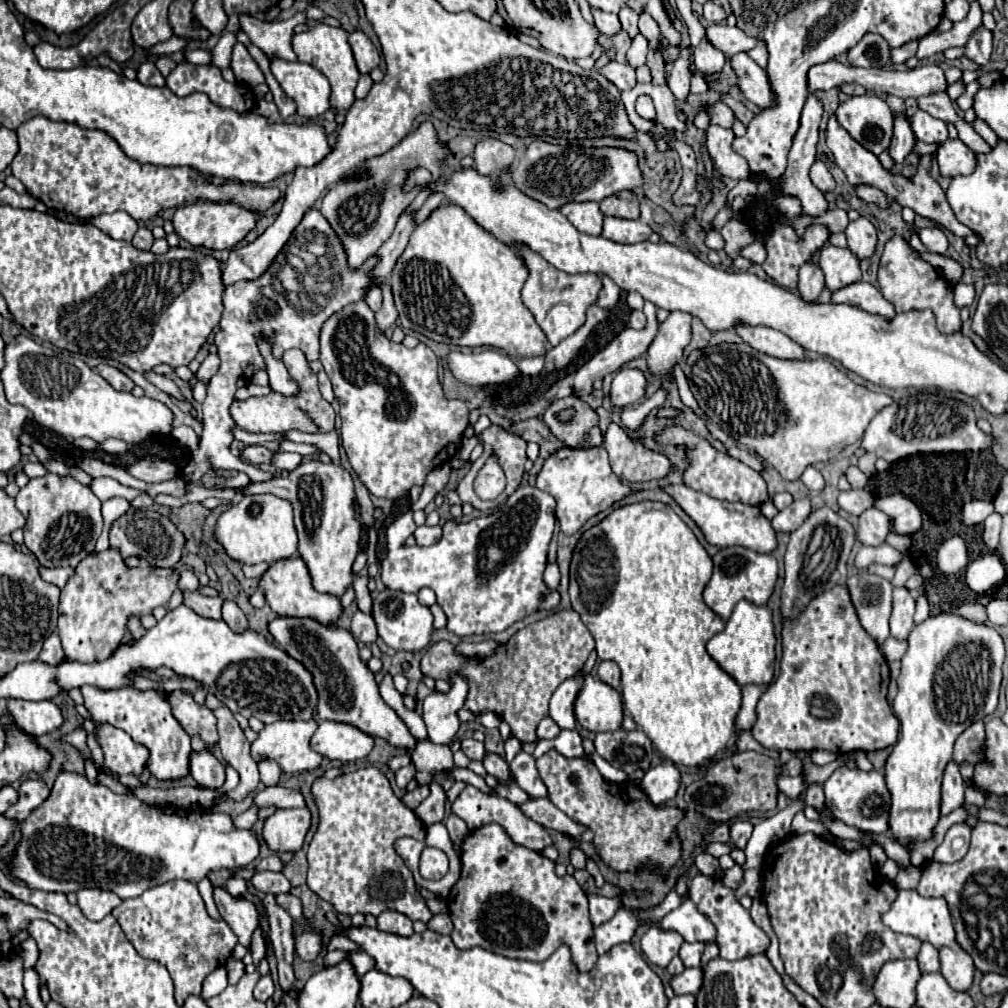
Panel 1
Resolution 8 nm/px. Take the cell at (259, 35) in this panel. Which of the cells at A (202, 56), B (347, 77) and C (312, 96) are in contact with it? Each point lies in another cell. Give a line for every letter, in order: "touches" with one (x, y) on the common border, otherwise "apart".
A: apart
B: touches (292, 47)
C: touches (284, 59)

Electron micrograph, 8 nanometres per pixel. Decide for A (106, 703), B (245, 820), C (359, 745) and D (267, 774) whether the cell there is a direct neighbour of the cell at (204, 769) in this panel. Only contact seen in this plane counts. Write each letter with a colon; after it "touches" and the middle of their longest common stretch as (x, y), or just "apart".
A: touches (188, 763)
B: apart
C: apart
D: apart

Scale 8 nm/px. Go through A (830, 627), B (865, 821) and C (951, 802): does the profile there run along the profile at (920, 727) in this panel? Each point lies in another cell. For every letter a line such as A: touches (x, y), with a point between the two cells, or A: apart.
A: touches (898, 724)
B: touches (889, 801)
C: touches (941, 785)

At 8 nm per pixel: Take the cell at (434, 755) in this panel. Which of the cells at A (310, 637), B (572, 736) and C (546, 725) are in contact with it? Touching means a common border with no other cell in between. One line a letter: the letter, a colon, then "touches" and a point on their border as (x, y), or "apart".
A: touches (415, 746)
B: apart
C: apart

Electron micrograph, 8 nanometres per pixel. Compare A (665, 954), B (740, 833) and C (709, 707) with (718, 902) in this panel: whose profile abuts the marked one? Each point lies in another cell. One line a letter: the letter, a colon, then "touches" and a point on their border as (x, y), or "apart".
A: apart
B: apart
C: apart

